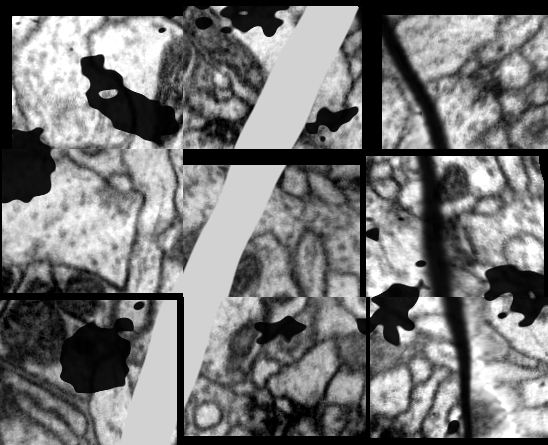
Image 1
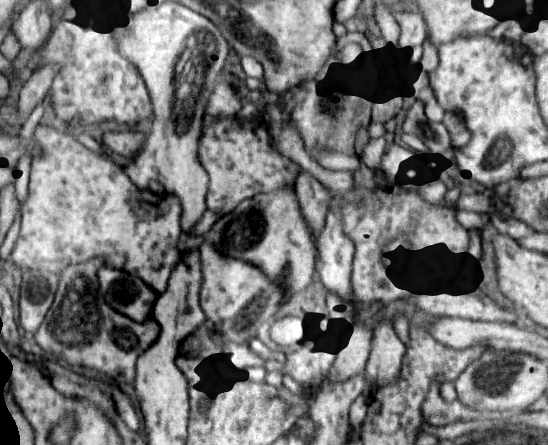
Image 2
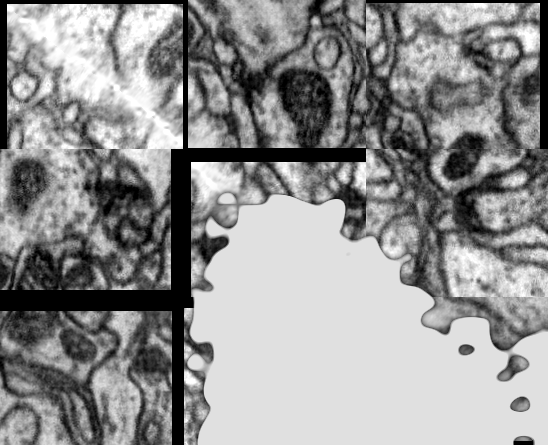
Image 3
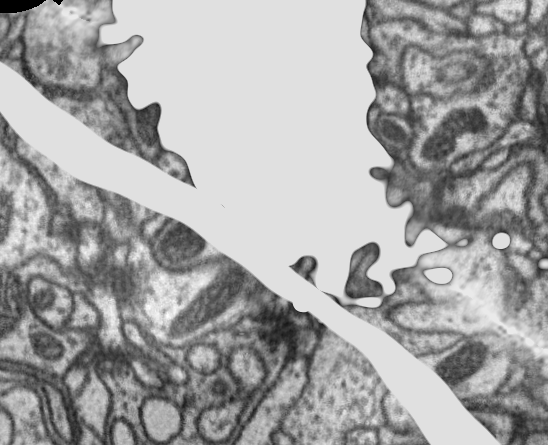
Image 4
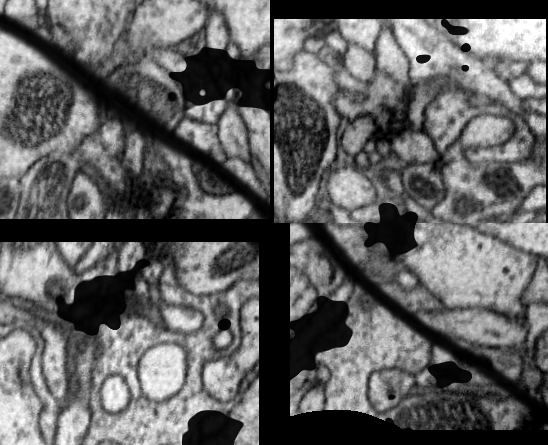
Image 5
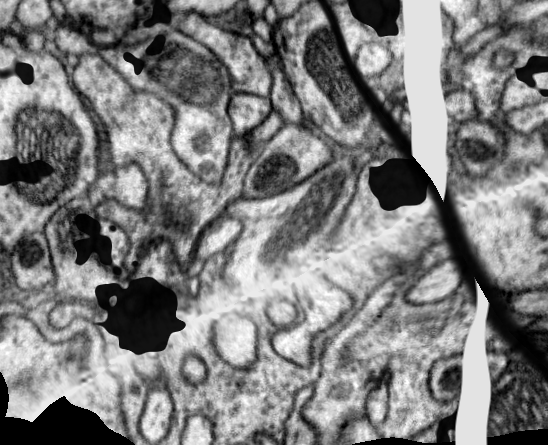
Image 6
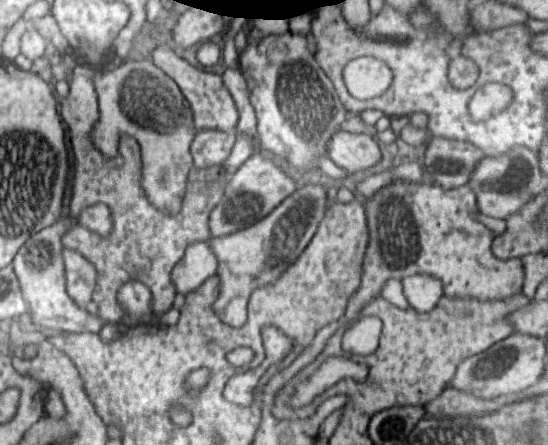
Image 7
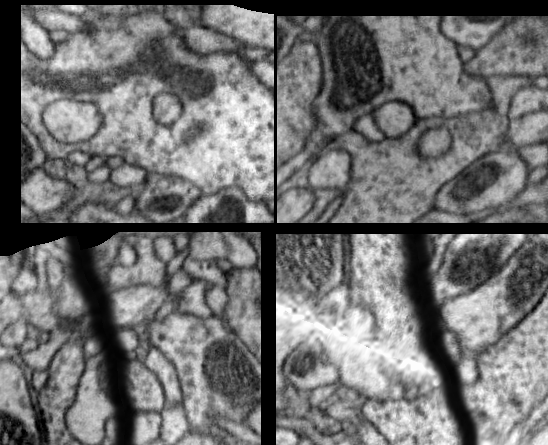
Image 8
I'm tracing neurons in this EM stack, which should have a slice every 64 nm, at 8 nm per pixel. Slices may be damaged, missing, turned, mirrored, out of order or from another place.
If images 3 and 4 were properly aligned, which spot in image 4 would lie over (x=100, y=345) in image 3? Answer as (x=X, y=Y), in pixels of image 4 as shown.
(x=70, y=346)

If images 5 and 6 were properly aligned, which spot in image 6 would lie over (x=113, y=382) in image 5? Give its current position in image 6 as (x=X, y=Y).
(x=192, y=357)

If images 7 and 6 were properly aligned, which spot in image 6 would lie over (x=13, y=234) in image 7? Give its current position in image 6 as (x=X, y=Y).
(x=42, y=203)

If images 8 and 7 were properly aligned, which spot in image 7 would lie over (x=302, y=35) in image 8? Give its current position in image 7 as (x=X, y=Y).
(x=344, y=199)

